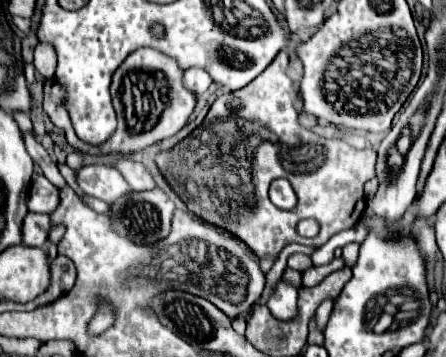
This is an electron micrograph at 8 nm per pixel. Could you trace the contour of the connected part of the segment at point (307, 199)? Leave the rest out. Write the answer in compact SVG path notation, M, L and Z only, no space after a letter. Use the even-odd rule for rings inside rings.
M280 52L258 78L254 78L242 90L234 92L236 116L218 116L218 120L210 120L210 124L202 124L200 128L196 128L196 132L192 132L188 138L182 140L182 144L186 144L186 160L190 160L190 180L186 180L186 188L190 188L190 192L188 196L182 196L182 198L188 198L186 202L188 210L200 216L202 220L238 236L242 242L248 244L248 248L258 258L262 256L276 258L280 250L292 242L320 248L334 234L352 228L362 218L362 212L366 208L364 184L376 176L374 150L356 150L342 140L324 140L300 124L300 112L294 108L298 92L286 74L286 68L288 68L288 56L286 52ZM276 178L290 180L298 196L298 208L280 210L270 202L268 188L270 188L270 182ZM304 218L318 220L320 232L316 238L300 238L296 234L296 224Z

